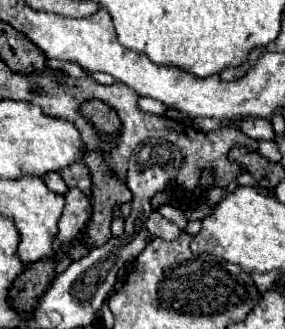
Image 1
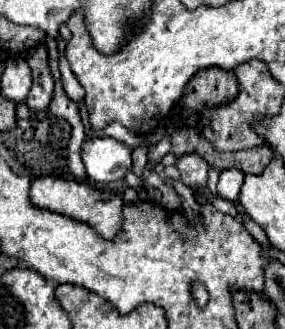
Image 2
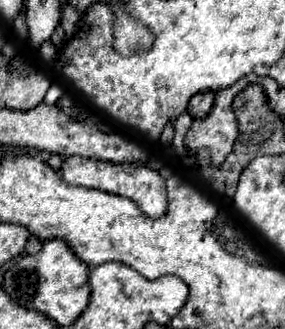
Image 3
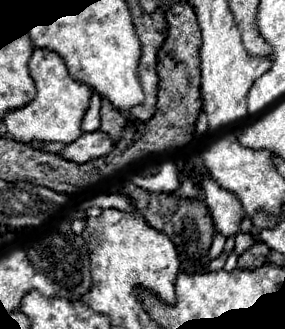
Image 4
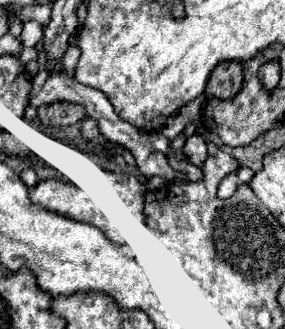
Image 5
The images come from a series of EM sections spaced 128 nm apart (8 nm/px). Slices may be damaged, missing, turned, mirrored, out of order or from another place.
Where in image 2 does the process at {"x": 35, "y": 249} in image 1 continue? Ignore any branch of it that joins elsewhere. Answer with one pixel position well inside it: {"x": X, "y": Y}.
{"x": 279, "y": 203}

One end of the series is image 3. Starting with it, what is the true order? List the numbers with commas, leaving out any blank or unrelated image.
3, 5, 2, 4, 1

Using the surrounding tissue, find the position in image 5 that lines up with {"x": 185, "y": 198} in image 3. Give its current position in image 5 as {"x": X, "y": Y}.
{"x": 175, "y": 208}

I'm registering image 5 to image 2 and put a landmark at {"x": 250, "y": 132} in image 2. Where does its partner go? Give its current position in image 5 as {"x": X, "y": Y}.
{"x": 253, "y": 129}

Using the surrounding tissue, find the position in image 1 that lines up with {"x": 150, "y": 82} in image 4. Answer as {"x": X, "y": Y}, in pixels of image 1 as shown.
{"x": 56, "y": 113}

